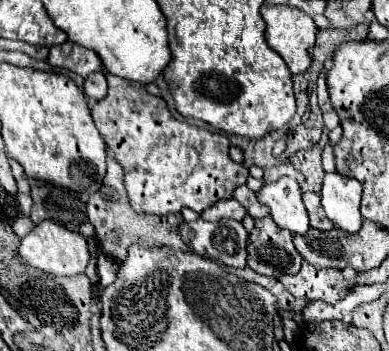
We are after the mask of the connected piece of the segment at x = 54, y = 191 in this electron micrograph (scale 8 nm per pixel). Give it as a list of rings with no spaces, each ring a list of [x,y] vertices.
[[[32,185],[32,215],[34,223],[50,219],[70,231],[82,233],[84,237],[94,235],[94,227],[86,217],[86,205],[72,193],[58,187],[38,187]]]

